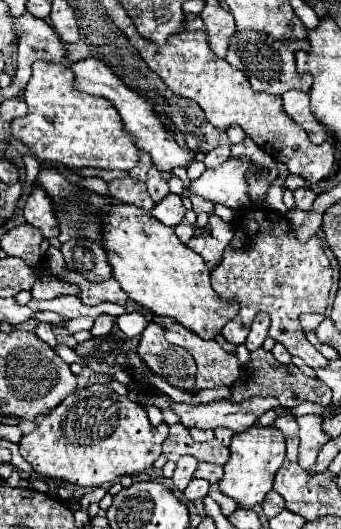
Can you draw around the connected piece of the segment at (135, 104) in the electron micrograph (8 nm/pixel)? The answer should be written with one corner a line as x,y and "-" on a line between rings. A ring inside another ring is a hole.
85,58
85,60
73,62
69,68
73,70
75,84
79,86
81,92
87,92
91,96
103,96
103,98
107,98
117,108
117,112
119,112
119,116
123,120
123,126
125,126
129,138
133,138
135,146
139,146
141,150
145,150
147,154
151,154
153,164
159,170
171,172
175,166
187,166
189,160
195,156
193,150
177,146
177,142
165,134
167,130
159,122
159,118
155,116
153,108
141,96
137,96
133,90
129,90
101,60
97,60
97,58

